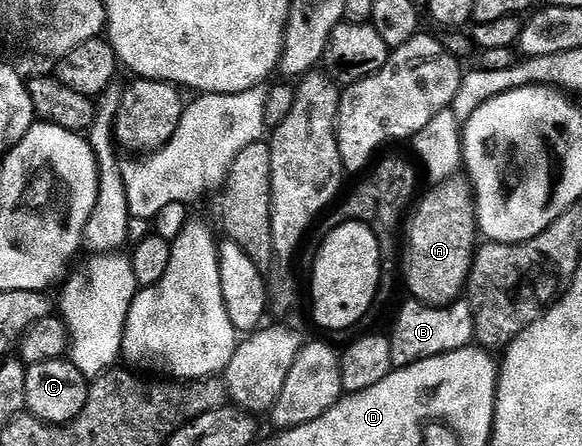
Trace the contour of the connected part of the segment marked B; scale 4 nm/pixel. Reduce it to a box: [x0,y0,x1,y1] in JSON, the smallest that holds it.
[388,301,474,368]

